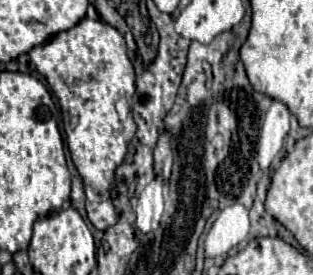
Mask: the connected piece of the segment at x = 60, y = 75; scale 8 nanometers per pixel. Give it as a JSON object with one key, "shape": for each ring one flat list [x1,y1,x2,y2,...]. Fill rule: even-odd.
{"shape":[[83,18,75,28,35,46,29,56,37,72,47,78,51,90,59,98,67,146,85,186,87,218,95,228,107,230,117,222,117,212,109,194,111,180,135,134,133,118,121,122,115,110,119,98,131,100,135,92,135,72,127,56,125,40,113,26]]}

